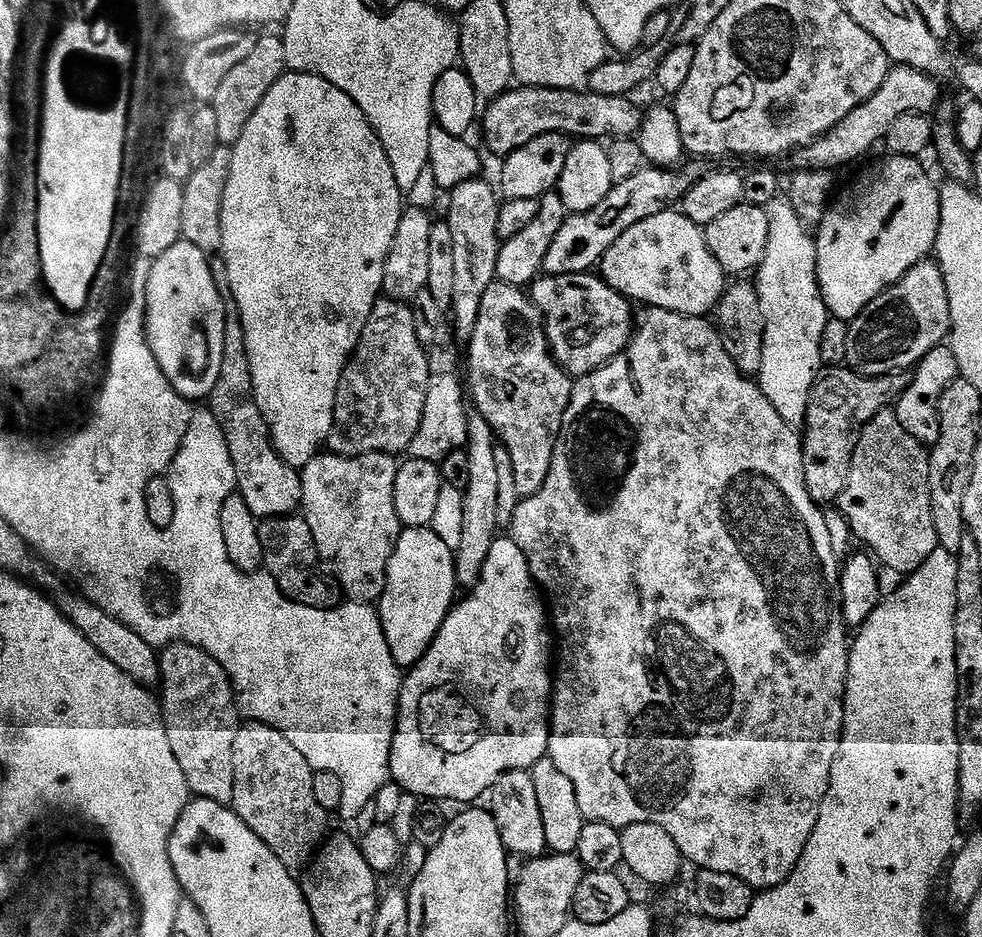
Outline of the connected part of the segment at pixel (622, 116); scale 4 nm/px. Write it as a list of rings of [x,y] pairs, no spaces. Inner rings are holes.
[[[516,86],[493,99],[485,112],[483,109],[484,144],[497,158],[503,158],[526,146],[526,142],[551,132],[597,142],[632,138],[644,121],[644,112],[634,101],[626,96],[606,96],[587,90]]]

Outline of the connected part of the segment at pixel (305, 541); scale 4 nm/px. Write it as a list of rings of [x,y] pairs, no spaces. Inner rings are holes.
[[[303,515],[275,516],[269,520],[260,520],[256,533],[262,542],[263,567],[271,571],[274,582],[284,596],[289,596],[302,606],[315,609],[334,609],[343,601],[340,584],[327,573],[316,571],[319,556],[314,546],[314,534],[310,534],[310,526],[304,521]]]

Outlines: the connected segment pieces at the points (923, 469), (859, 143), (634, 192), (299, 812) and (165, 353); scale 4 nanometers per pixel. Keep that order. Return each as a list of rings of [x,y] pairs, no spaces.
[[[885,410],[874,414],[864,424],[850,462],[850,474],[838,501],[838,509],[848,520],[851,535],[865,544],[867,551],[881,565],[900,570],[905,574],[916,572],[934,554],[938,546],[938,530],[934,530],[934,514],[930,498],[930,452],[925,445],[906,434],[902,422],[898,422],[895,411]]]
[[[901,64],[889,67],[886,82],[878,86],[878,90],[864,104],[860,104],[838,126],[834,126],[825,136],[812,141],[807,148],[801,148],[795,153],[796,168],[812,169],[814,171],[837,170],[843,164],[852,164],[859,156],[864,156],[876,143],[887,137],[890,126],[898,122],[898,118],[913,114],[935,113],[941,103],[941,85],[927,72],[919,72],[910,66]]]
[[[692,163],[696,164],[683,165],[684,176],[676,172],[680,170],[645,166],[638,170],[638,174],[634,174],[634,178],[626,178],[626,182],[613,184],[610,194],[606,194],[606,198],[602,198],[602,202],[598,202],[594,210],[569,215],[550,243],[550,250],[544,259],[543,275],[591,273],[599,265],[606,250],[610,250],[610,246],[614,246],[614,242],[618,242],[618,238],[622,238],[622,234],[626,234],[630,226],[638,226],[638,222],[654,214],[667,212],[681,203],[684,193],[706,175],[706,168],[700,165],[703,163]]]
[[[245,723],[234,738],[234,798],[232,811],[274,850],[289,870],[307,869],[329,835],[328,813],[314,799],[312,767],[278,730],[265,724]]]
[[[182,238],[170,246],[166,254],[153,259],[149,282],[145,288],[144,334],[148,337],[148,346],[162,374],[166,376],[166,382],[189,402],[203,401],[211,396],[214,382],[218,382],[218,374],[222,370],[224,299],[218,294],[218,286],[214,286],[209,259],[209,253],[198,250],[198,246]]]

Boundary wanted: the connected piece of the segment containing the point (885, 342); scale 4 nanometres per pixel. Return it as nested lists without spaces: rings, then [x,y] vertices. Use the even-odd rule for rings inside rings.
[[[935,259],[920,260],[894,286],[890,286],[870,306],[862,310],[848,325],[846,334],[846,358],[844,364],[861,376],[890,376],[893,372],[911,369],[930,350],[941,347],[949,339],[950,298],[946,294],[946,282]]]

